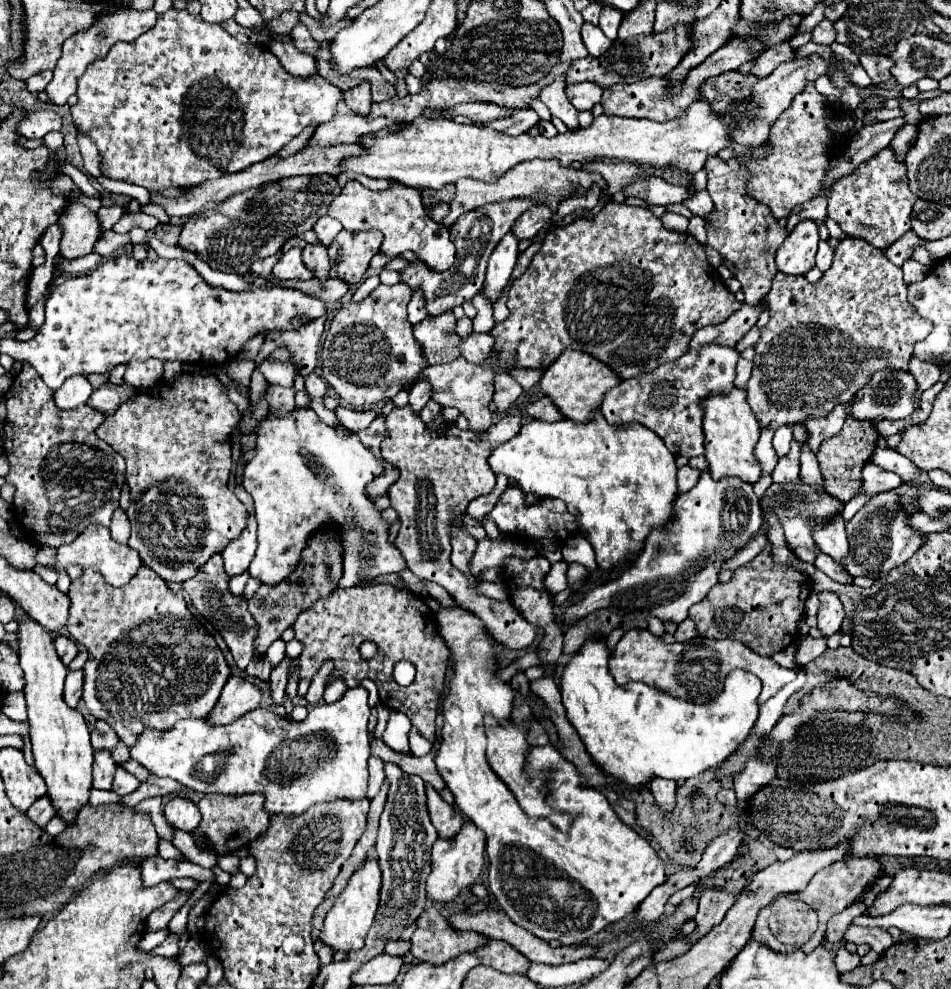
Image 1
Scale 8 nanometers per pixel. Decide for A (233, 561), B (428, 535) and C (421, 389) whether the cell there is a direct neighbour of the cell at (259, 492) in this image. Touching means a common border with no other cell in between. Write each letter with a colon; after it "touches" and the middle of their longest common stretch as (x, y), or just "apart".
A: touches (256, 539)
B: touches (400, 553)
C: apart

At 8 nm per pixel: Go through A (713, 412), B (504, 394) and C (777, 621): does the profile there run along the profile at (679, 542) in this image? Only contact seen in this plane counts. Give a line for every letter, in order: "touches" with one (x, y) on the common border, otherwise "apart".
A: touches (729, 475)
B: apart
C: touches (701, 600)

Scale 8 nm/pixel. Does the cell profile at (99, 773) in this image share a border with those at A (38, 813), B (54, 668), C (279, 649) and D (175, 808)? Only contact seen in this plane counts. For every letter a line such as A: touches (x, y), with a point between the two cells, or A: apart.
A: apart
B: touches (91, 768)
C: apart
D: apart

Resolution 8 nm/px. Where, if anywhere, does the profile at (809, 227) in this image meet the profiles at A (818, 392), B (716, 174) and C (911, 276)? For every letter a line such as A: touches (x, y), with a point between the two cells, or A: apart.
A: touches (791, 274)
B: touches (776, 250)
C: apart

